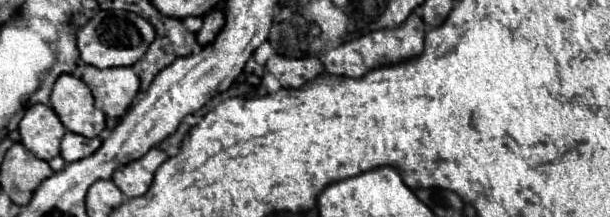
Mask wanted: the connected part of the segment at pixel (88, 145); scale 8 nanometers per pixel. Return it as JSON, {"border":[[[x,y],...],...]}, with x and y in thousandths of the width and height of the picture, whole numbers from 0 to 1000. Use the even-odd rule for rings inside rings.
{"border":[[[108,608],[102,654],[98,654],[98,719],[105,728],[105,747],[125,747],[125,737],[134,737],[141,719],[148,719],[151,700],[161,691],[164,673],[164,636],[134,636],[128,618],[118,618],[118,608]]]}

